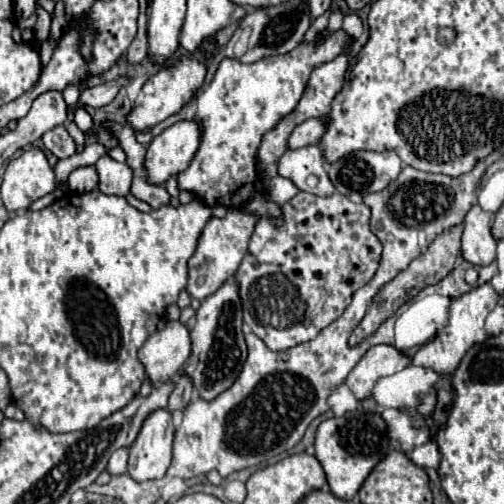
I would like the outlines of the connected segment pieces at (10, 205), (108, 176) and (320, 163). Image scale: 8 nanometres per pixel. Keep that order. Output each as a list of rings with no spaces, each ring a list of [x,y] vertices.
[[[39,147],[25,149],[5,167],[1,201],[7,211],[27,209],[35,199],[55,189],[53,167]]]
[[[103,153],[99,155],[95,167],[99,173],[99,191],[101,193],[119,195],[119,197],[127,197],[131,193],[133,171],[127,163],[117,163],[107,153]]]
[[[317,145],[287,149],[279,159],[281,175],[291,179],[301,191],[313,195],[331,195],[335,189],[327,177],[325,161],[321,157],[321,149]]]

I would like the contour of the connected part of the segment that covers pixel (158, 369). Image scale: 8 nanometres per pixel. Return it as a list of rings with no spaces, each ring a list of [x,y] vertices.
[[[167,321],[161,331],[155,331],[139,349],[139,361],[145,377],[157,385],[173,379],[191,355],[189,331],[179,321]]]

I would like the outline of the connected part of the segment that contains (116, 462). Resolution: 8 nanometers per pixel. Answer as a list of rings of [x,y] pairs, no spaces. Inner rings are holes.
[[[121,447],[117,449],[111,459],[109,459],[109,473],[125,473],[127,471],[127,457],[129,457],[129,449]]]

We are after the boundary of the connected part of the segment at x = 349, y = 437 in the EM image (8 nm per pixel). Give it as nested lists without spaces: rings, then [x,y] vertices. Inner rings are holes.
[[[373,411],[327,419],[317,427],[315,433],[315,457],[327,475],[331,493],[339,499],[353,499],[365,477],[371,473],[373,465],[377,465],[377,461],[381,461],[387,451],[385,421]]]

